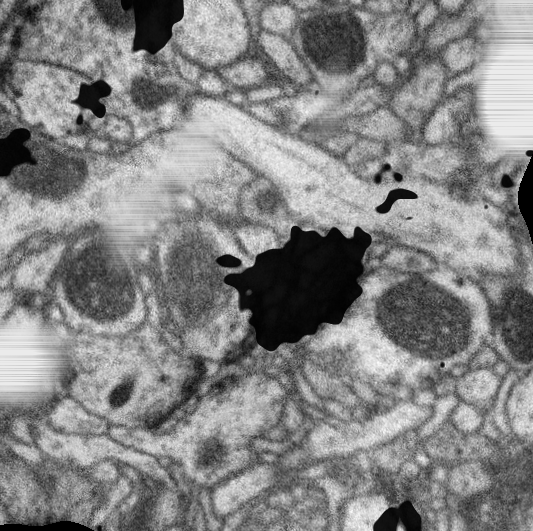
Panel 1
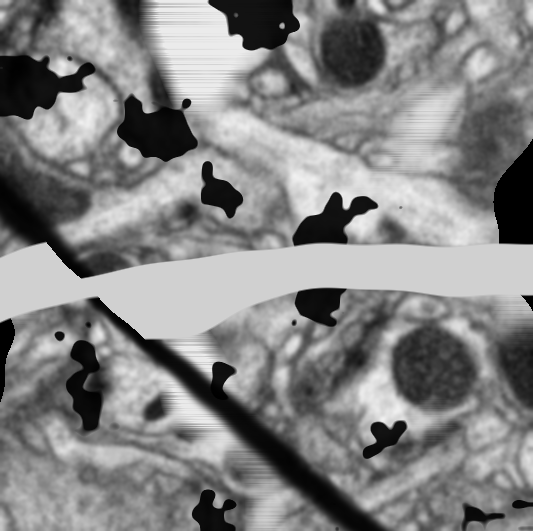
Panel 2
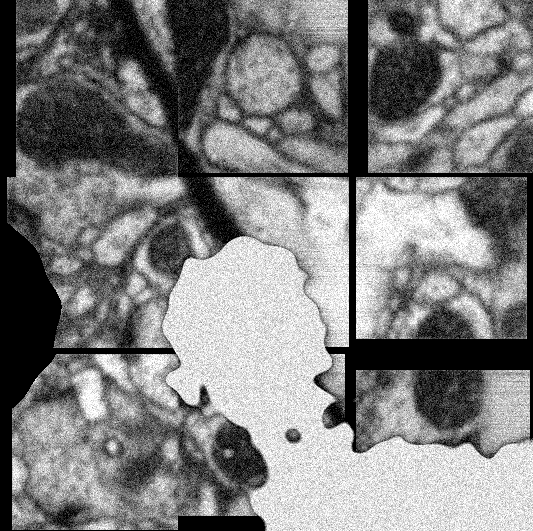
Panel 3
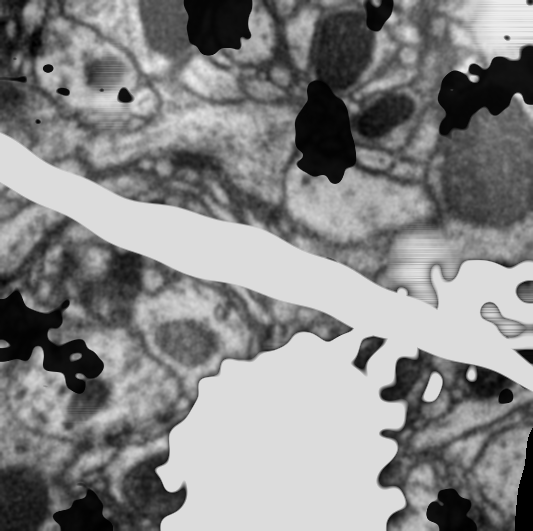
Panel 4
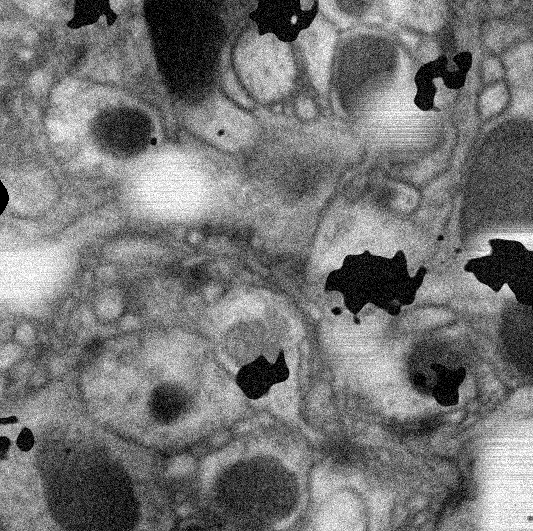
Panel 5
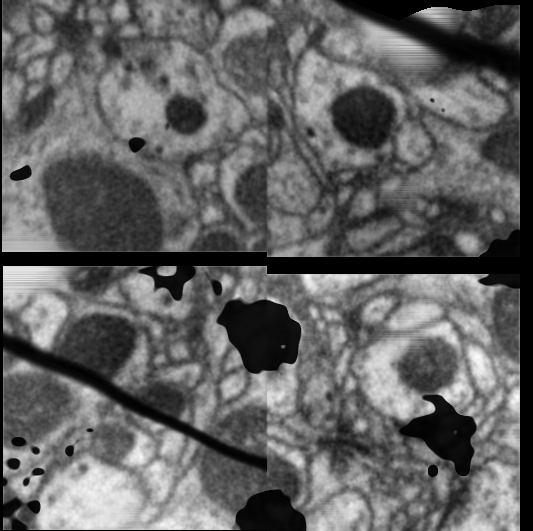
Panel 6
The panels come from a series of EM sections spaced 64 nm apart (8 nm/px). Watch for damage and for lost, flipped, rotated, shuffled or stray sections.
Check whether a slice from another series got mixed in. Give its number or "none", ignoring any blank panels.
none

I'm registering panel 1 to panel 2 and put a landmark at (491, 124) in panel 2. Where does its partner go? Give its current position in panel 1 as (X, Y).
(469, 123)

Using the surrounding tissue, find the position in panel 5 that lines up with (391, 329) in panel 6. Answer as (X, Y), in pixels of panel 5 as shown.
(396, 336)

